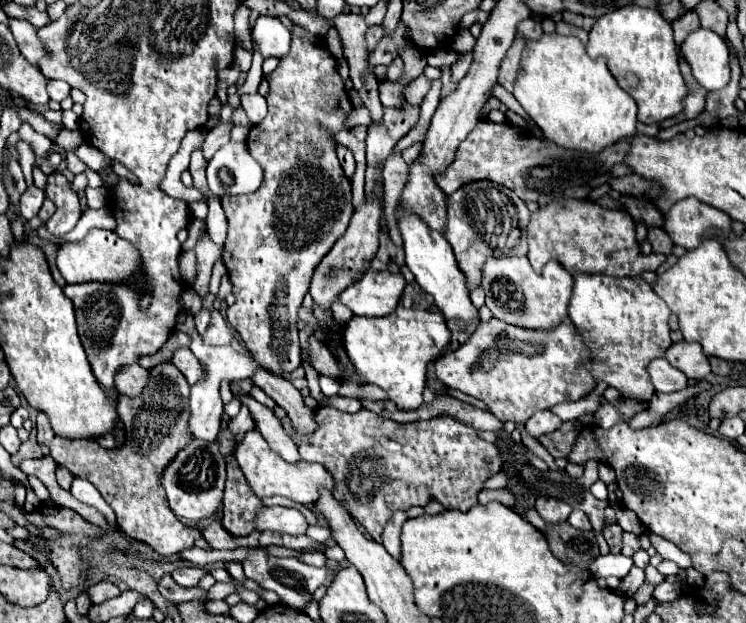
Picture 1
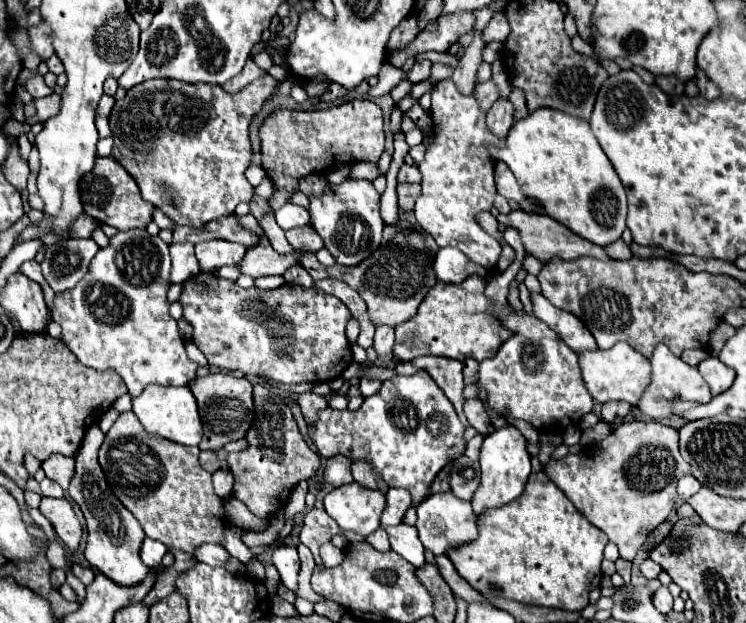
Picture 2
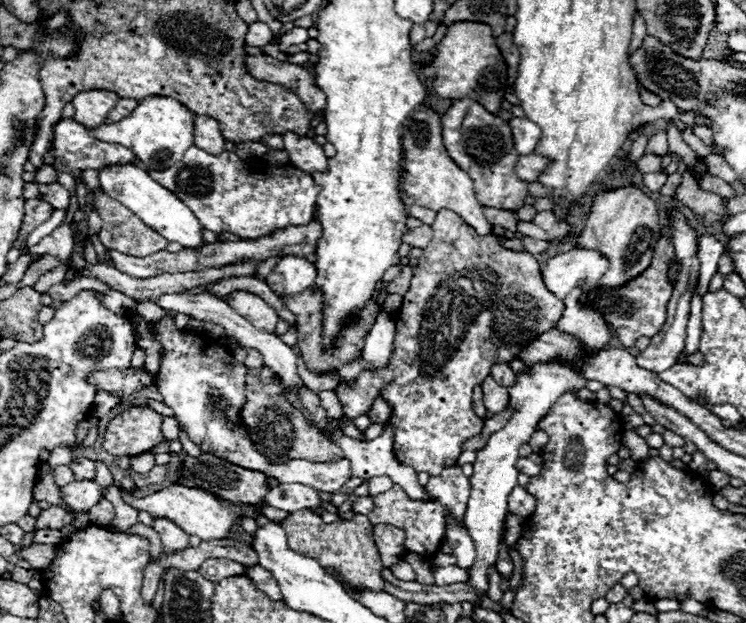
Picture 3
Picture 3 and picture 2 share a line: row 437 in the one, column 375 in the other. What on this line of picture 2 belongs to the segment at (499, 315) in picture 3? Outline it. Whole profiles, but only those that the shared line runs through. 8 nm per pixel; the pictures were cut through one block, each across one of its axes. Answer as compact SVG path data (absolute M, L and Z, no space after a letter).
M418 370L414 376L394 376L386 382L382 382L382 388L378 394L364 398L364 404L352 412L352 410L320 410L314 424L308 426L308 436L312 438L318 454L324 458L332 458L336 454L348 456L350 460L362 460L372 466L372 470L392 488L405 488L412 494L412 506L407 510L403 523L414 526L417 520L416 506L430 496L430 486L436 478L436 474L446 466L446 462L454 456L464 454L466 440L462 438L464 428L454 412L452 402L446 398L446 394L438 388L438 384L432 380L432 376L426 370Z

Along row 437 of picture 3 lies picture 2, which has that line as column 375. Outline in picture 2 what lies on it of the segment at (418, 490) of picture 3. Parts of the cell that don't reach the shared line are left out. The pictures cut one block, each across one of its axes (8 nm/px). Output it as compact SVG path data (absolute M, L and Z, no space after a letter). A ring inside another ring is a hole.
M376 326L376 336L374 336L374 348L380 358L392 356L392 346L394 346L394 328L392 326ZM360 378L360 392L362 396L374 396L380 390L380 380L378 378Z

